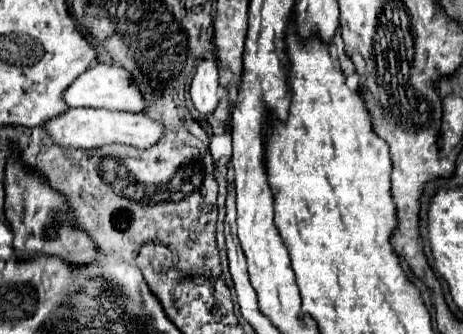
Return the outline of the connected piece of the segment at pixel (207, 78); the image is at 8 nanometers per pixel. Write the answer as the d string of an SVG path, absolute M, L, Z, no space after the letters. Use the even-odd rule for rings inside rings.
M202 62L192 78L190 96L196 110L204 116L212 114L220 100L220 84L218 84L218 68L216 62Z

